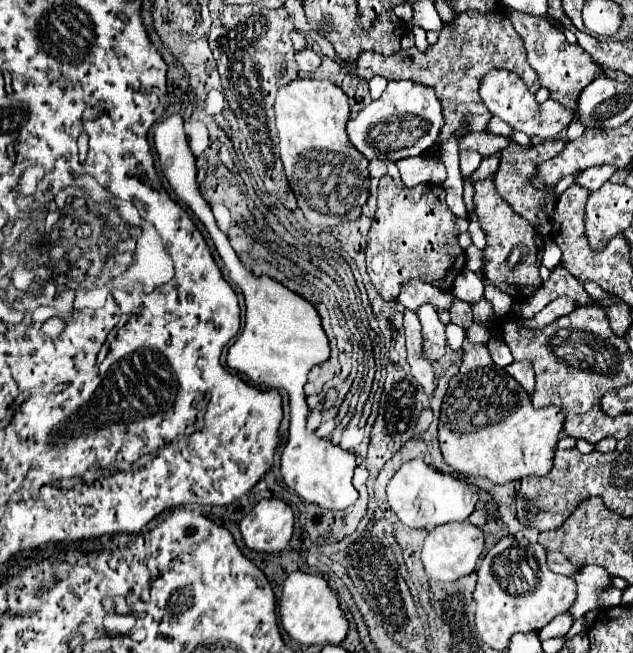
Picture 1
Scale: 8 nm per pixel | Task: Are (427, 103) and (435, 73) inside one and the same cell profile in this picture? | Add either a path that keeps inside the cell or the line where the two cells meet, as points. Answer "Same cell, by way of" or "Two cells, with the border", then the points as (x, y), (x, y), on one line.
Two cells, with the border (393, 81), (410, 80), (434, 89), (436, 97), (441, 103), (442, 115), (444, 116), (444, 124), (435, 142)

